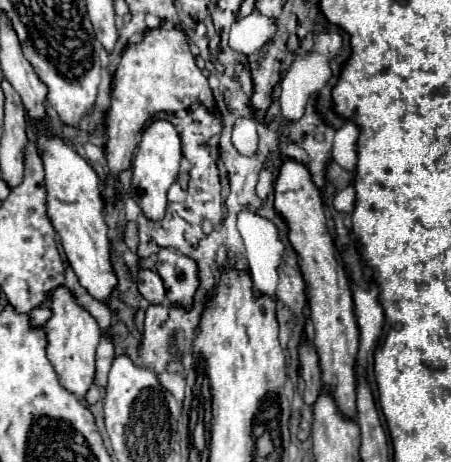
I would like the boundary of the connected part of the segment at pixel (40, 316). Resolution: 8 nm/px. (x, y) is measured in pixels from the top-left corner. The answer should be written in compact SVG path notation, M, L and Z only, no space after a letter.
M38 306L38 308L34 308L28 316L30 316L30 326L32 326L32 328L40 328L40 326L44 326L46 320L50 318L50 308Z

